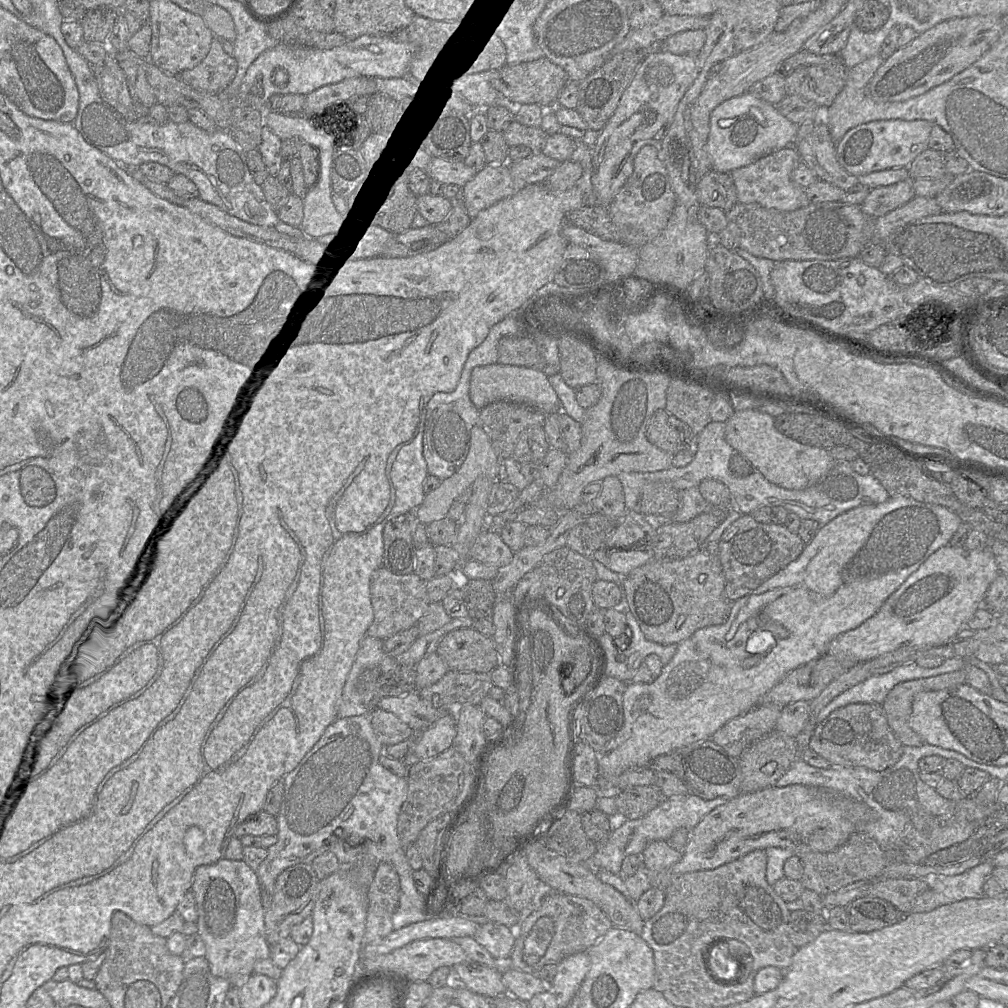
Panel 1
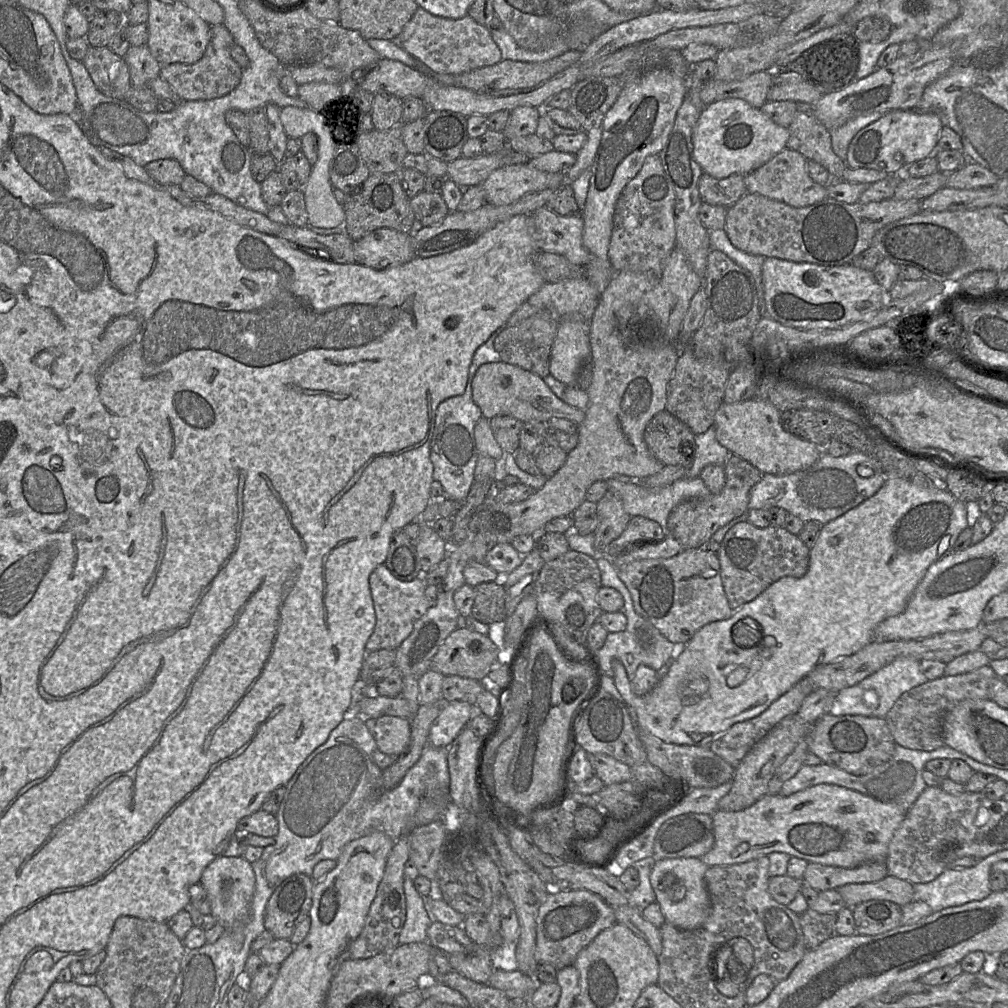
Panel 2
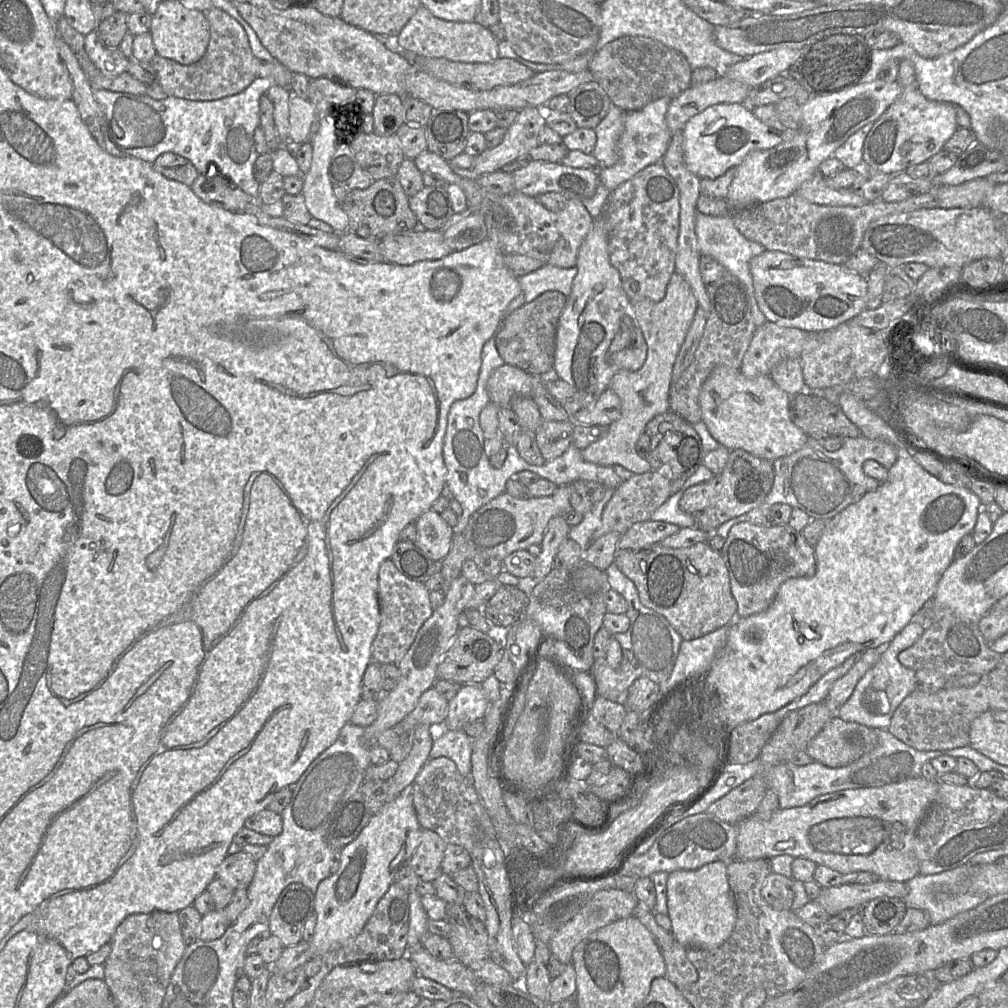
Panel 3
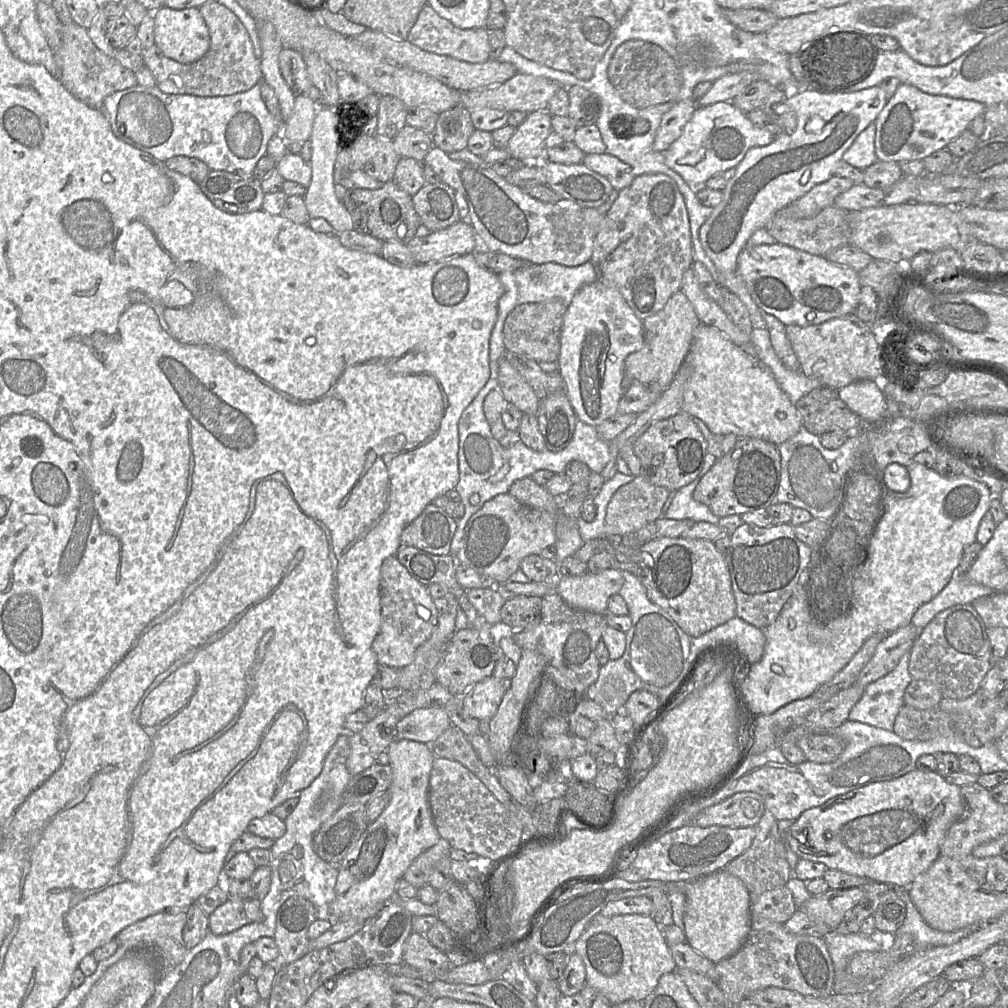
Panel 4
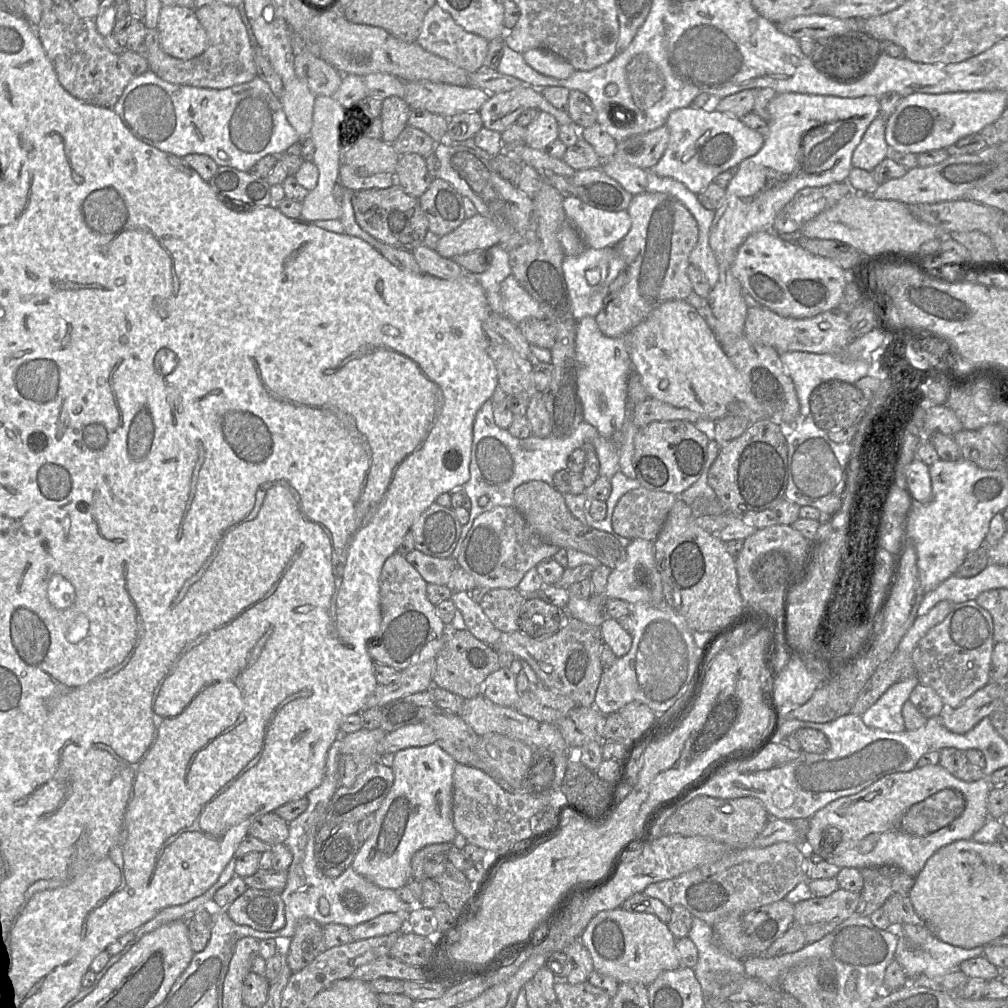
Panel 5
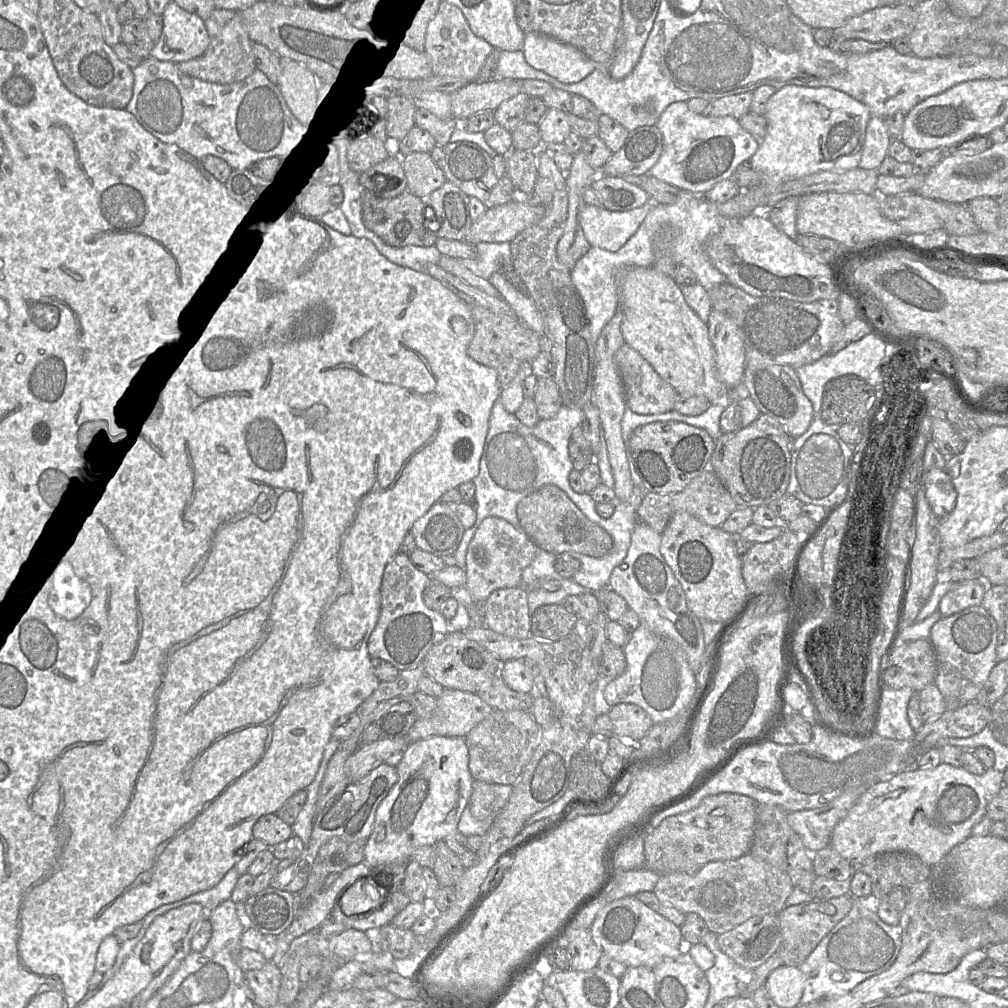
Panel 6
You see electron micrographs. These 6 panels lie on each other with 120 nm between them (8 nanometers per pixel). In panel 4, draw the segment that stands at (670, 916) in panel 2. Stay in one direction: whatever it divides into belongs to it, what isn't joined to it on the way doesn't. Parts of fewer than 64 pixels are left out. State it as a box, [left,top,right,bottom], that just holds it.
[683,870,751,963]

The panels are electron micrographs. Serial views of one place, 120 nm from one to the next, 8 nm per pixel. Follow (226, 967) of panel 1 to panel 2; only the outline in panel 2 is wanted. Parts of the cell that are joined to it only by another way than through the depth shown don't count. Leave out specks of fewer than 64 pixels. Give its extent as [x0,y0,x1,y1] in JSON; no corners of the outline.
[199,856,256,929]

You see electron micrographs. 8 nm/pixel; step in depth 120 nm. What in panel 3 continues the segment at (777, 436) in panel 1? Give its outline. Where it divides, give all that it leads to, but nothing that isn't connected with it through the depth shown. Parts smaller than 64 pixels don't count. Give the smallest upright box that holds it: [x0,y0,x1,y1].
[699,366,807,461]

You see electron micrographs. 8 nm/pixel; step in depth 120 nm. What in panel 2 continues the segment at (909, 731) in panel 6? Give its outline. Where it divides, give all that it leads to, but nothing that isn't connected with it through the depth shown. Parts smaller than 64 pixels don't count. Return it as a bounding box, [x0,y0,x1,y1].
[829,657,927,718]

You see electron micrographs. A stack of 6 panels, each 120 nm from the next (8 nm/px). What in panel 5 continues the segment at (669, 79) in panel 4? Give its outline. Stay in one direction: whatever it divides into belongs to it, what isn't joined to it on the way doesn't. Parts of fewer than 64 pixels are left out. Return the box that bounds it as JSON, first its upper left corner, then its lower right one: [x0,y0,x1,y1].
[626,55,665,109]

